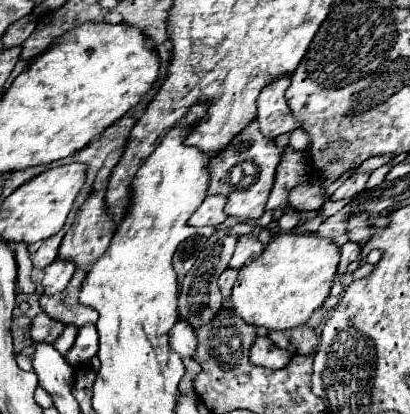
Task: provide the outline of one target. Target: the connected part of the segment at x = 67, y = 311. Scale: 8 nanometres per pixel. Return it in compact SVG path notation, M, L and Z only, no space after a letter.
M76 268L70 284L66 286L66 292L60 292L54 296L42 294L40 296L42 310L48 316L62 320L64 324L72 324L76 328L82 328L82 324L96 324L98 312L94 312L94 308L88 308L78 302L78 292L80 292L80 284L82 284L84 276L86 276L86 270Z

